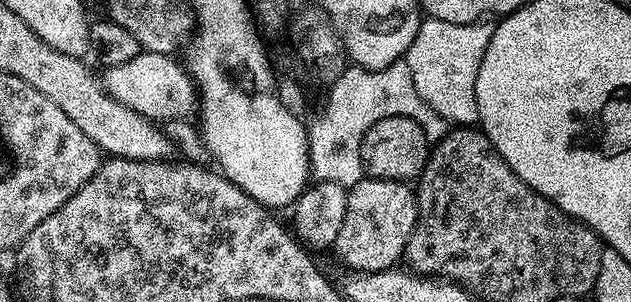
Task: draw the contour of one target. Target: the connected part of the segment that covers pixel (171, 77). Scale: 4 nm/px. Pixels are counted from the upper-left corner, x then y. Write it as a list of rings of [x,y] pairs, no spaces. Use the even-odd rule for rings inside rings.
[[[144,50],[138,51],[137,55],[132,56],[127,62],[104,69],[103,87],[105,91],[111,94],[111,98],[123,102],[123,106],[143,114],[148,120],[154,122],[165,122],[161,120],[185,120],[192,112],[194,115],[195,109],[199,104],[199,93],[197,85],[193,82],[193,77],[189,75],[188,71],[178,61],[178,65],[175,61],[176,59],[173,56],[164,56],[163,54],[155,54],[154,52],[146,52]]]

